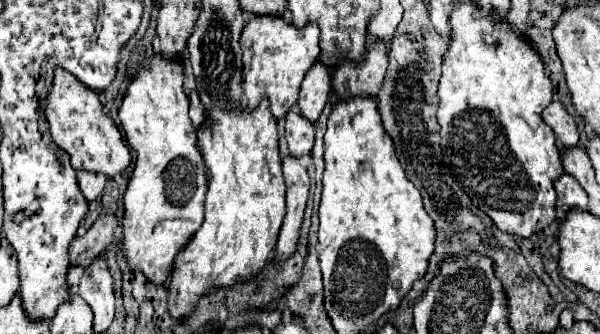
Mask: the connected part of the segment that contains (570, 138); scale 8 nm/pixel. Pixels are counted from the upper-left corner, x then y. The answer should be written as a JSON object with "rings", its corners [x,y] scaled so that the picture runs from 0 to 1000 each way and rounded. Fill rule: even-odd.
{"rings":[[[920,305],[907,335],[903,335],[907,365],[923,389],[923,401],[933,419],[933,437],[960,437],[967,419],[963,371],[960,359],[947,341],[943,317],[937,305]]]}

